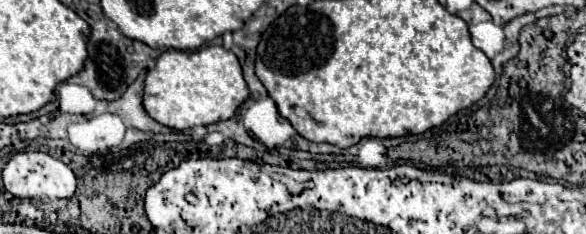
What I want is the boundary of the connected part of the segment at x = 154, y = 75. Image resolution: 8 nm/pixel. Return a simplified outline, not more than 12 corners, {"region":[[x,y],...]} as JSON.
{"region":[[218,45],[164,51],[144,109],[176,131],[230,119],[250,95]]}

